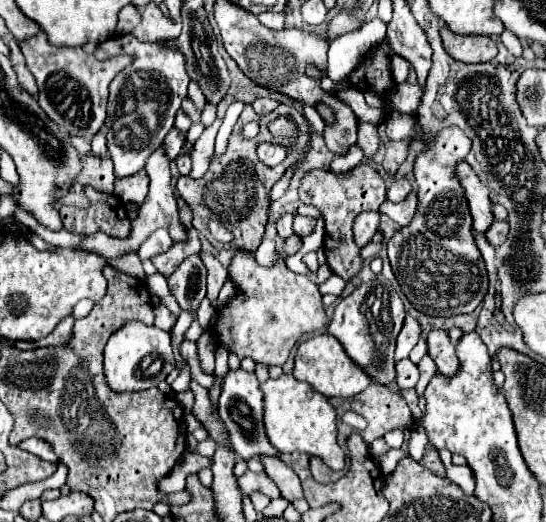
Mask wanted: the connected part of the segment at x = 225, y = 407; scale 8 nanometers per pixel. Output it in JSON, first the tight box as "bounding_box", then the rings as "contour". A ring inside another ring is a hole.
{"bounding_box":[219,369,279,459],"contour":[[[243,369],[227,373],[227,379],[221,387],[221,397],[219,397],[219,415],[229,431],[235,453],[241,459],[251,459],[261,455],[273,455],[273,457],[279,455],[279,451],[269,443],[269,437],[265,433],[263,397],[261,397],[261,389],[259,389],[259,381],[255,373],[247,373]]]}

